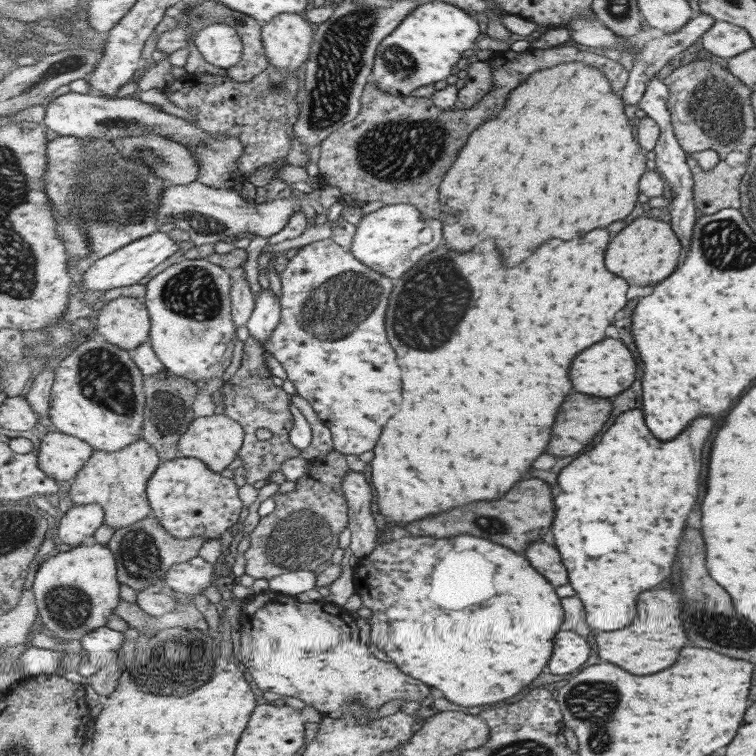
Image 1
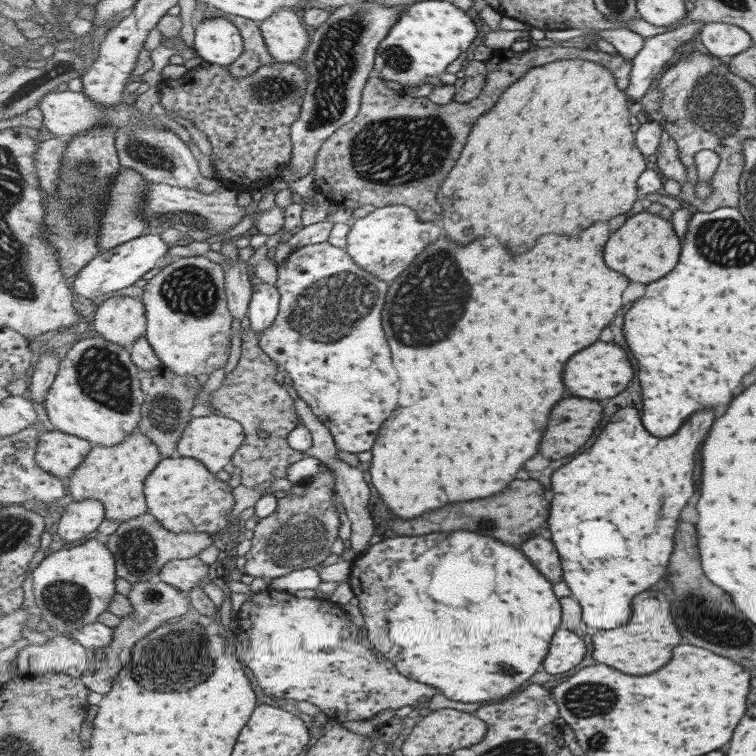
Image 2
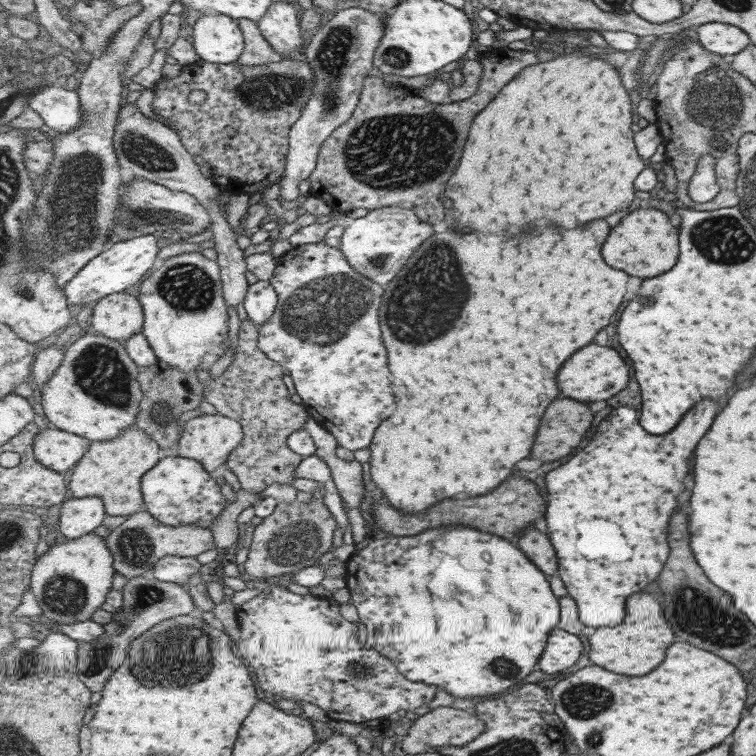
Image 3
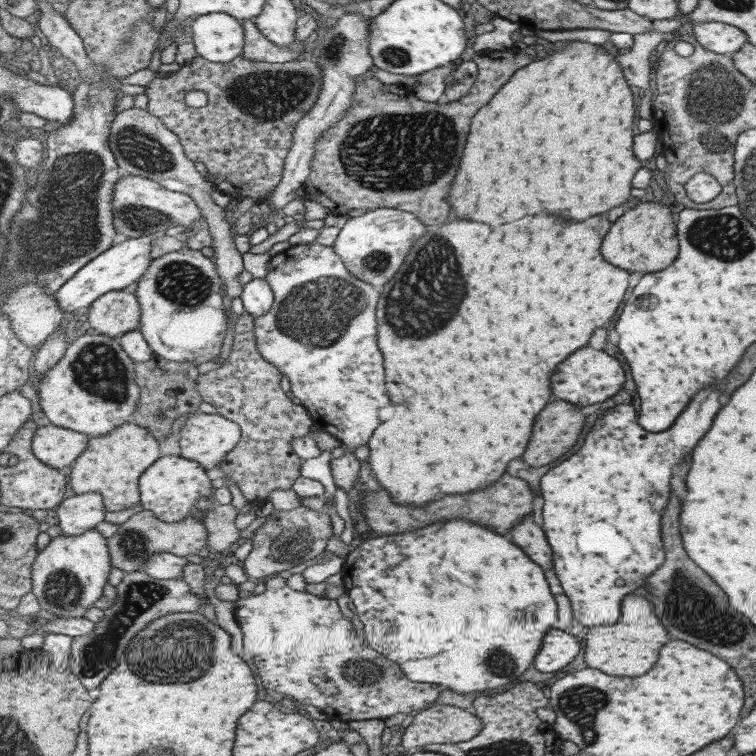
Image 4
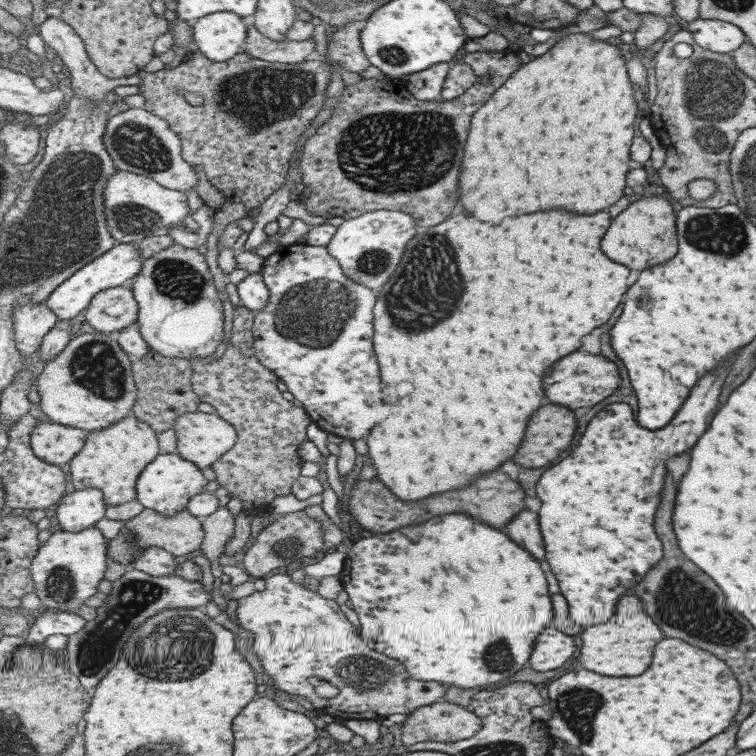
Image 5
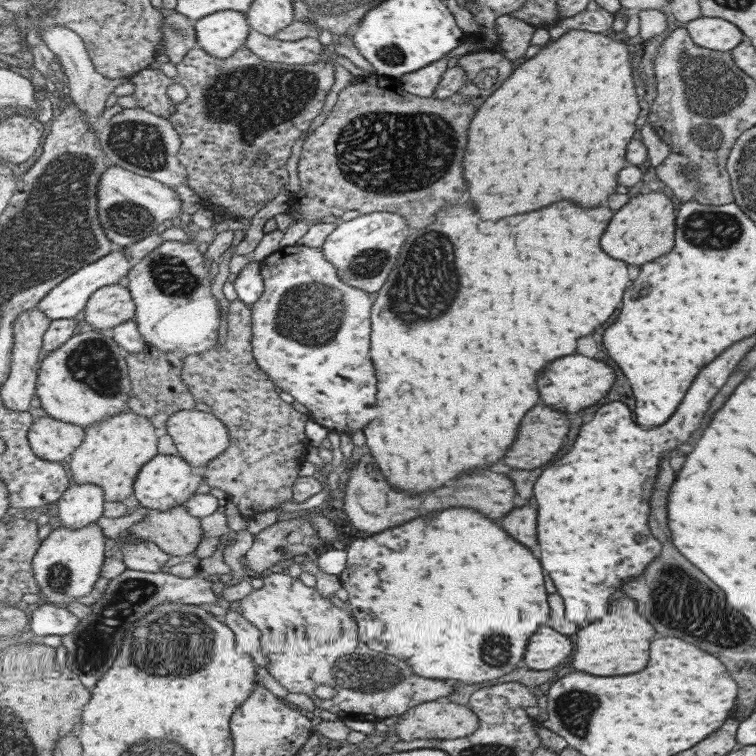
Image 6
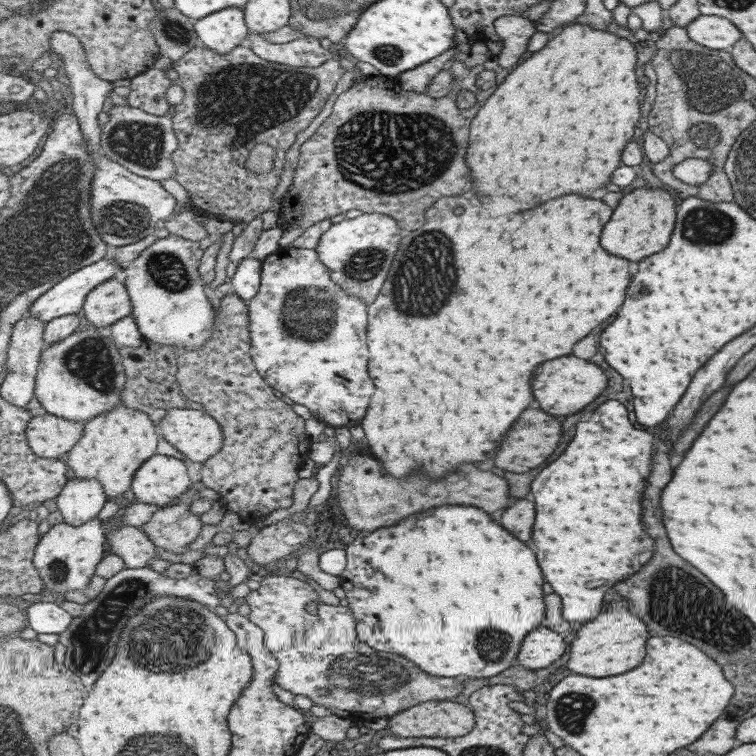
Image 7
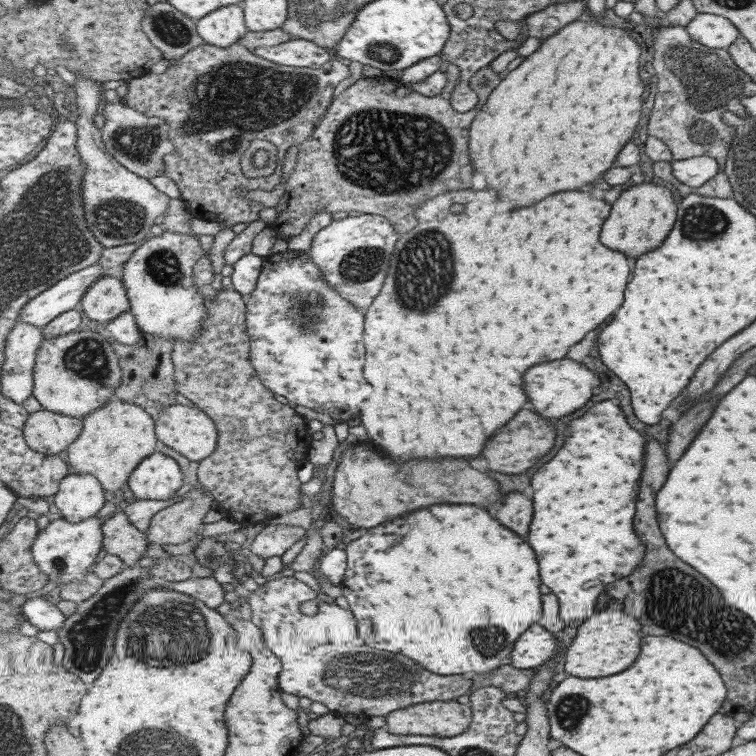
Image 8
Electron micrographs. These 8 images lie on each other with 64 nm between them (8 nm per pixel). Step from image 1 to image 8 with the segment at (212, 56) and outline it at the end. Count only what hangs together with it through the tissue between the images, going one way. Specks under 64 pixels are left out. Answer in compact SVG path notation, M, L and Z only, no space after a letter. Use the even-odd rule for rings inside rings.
M242 4L219 8L196 23L199 36L207 44L221 48L234 46L250 32Z

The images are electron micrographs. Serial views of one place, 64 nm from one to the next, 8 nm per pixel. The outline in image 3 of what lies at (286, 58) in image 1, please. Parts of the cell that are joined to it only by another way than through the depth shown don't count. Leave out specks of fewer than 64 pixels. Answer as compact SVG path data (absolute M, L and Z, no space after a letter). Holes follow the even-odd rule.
M275 2L267 15L263 16L259 22L257 22L259 28L262 29L263 36L269 41L269 44L279 52L282 56L288 58L299 57L297 50L303 46L303 30L301 26L301 20L299 20L299 12L293 8L288 2Z

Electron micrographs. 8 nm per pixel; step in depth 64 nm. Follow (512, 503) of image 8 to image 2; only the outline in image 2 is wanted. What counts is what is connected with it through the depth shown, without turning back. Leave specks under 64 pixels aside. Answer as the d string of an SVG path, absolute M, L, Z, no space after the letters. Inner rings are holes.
M541 536L527 540L523 544L523 552L531 556L533 564L551 580L552 583L563 582L563 566L561 566L561 556L551 540L545 540Z

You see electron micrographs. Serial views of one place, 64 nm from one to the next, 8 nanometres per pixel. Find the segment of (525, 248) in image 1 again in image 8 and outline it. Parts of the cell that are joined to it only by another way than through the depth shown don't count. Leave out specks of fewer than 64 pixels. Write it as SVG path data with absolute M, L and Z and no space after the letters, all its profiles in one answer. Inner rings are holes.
M582 17L549 37L549 40L535 54L531 54L517 70L513 70L511 74L508 73L505 76L503 82L491 93L486 106L475 117L472 125L473 130L470 132L471 158L473 158L475 166L477 166L477 170L487 176L489 188L497 190L499 198L505 198L505 200L501 200L503 210L511 212L511 210L521 208L521 206L533 206L533 204L537 204L537 202L541 202L547 196L557 194L557 192L581 190L583 186L589 186L589 184L595 184L597 180L601 180L603 174L615 166L617 156L621 154L623 146L633 138L633 134L637 130L637 124L641 120L645 86L641 86L643 80L639 76L641 74L639 72L639 60L641 60L641 48L639 48L637 42L633 42L629 32L613 26L602 26L596 21Z

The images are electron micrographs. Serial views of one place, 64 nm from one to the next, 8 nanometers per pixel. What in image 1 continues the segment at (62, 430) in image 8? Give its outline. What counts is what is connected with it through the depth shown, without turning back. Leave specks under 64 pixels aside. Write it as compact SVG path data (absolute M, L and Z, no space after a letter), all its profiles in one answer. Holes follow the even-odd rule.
M61 431L44 433L39 452L39 467L51 478L71 483L93 456L94 447L86 440Z

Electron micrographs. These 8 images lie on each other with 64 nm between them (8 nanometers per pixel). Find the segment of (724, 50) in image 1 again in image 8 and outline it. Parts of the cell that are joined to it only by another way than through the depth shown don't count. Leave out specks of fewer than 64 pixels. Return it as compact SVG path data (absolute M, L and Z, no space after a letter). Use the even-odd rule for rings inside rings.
M700 12L686 27L693 40L698 40L709 48L725 50L740 35L725 16L703 12Z

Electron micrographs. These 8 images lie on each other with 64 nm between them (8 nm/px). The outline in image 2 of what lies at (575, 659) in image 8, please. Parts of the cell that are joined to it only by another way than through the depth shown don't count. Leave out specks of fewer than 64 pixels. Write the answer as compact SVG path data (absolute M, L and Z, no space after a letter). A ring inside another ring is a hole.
M647 590L643 596L639 596L639 600L635 600L635 616L631 618L631 624L614 630L599 631L592 636L593 659L611 664L613 668L623 668L623 672L631 672L635 676L645 676L671 662L673 650L681 644L681 638L683 636L675 624L671 600L667 594Z

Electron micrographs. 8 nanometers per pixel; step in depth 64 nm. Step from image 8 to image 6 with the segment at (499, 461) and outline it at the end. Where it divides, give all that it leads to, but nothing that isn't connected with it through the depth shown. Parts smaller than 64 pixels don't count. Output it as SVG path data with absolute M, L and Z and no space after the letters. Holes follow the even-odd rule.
M539 406L535 412L531 412L531 416L527 416L523 436L519 436L519 444L515 444L511 454L507 454L505 464L525 470L549 464L565 446L569 432L571 420L565 412Z

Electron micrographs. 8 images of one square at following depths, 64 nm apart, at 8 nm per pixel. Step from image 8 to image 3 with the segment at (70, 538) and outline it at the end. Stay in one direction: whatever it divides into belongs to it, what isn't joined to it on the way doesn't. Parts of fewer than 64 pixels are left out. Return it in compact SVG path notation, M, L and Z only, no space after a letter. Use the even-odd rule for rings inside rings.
M90 533L75 540L57 542L39 557L32 572L32 593L51 625L86 622L107 603L114 588L115 572L114 556L106 538Z

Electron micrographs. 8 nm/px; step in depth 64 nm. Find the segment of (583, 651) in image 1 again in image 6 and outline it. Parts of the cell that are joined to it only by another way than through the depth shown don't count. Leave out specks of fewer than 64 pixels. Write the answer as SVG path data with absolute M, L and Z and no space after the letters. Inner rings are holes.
M545 626L531 638L524 664L535 671L551 670L573 652L574 644L569 635Z

